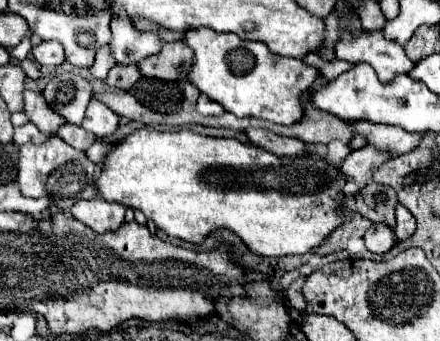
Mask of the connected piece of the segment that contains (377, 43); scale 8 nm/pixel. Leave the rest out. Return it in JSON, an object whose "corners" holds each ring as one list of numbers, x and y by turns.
{"corners":[[344,31,342,39,336,43,336,53,338,53,338,59,346,59,350,63,368,63,368,65,372,65,382,83,392,83,396,75,408,73,414,67,414,63,404,55,404,47,400,47,398,43,388,43,388,39,384,39,380,35,380,31,372,31,372,33,362,31,356,37,350,31]]}

